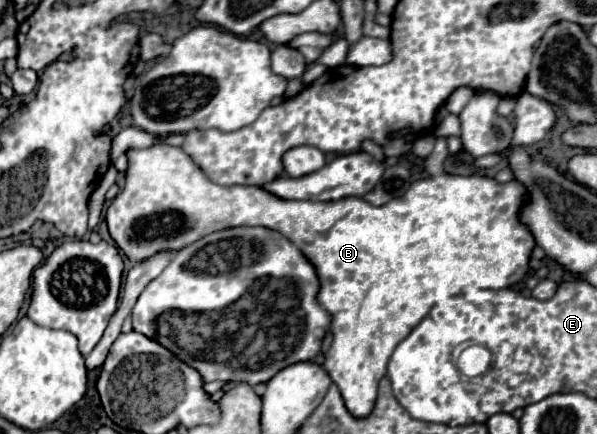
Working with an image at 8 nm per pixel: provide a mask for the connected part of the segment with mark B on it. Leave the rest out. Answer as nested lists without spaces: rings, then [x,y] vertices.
[[[153,145],[149,149],[141,149],[141,151],[127,151],[129,157],[129,167],[127,167],[127,183],[121,189],[121,193],[113,199],[113,203],[107,207],[107,227],[109,227],[109,235],[113,237],[113,241],[119,245],[119,249],[129,257],[129,261],[133,263],[141,263],[149,257],[153,257],[157,251],[179,251],[191,243],[195,243],[197,239],[203,239],[205,235],[213,233],[213,231],[221,231],[221,229],[229,229],[229,227],[245,227],[245,225],[261,225],[261,227],[269,227],[273,231],[279,231],[281,235],[285,235],[293,245],[301,247],[303,255],[309,259],[309,263],[313,263],[317,277],[319,277],[319,293],[317,293],[317,301],[319,305],[329,311],[331,315],[331,333],[333,333],[333,343],[329,347],[329,359],[325,353],[325,371],[329,373],[331,381],[339,387],[345,407],[349,409],[351,415],[355,417],[367,417],[375,405],[377,399],[377,385],[381,381],[381,377],[385,377],[387,373],[387,361],[389,355],[393,353],[393,349],[397,347],[397,343],[401,343],[401,339],[405,339],[405,335],[409,335],[409,331],[413,331],[413,327],[417,327],[417,323],[431,311],[431,307],[449,297],[449,295],[459,295],[465,293],[467,287],[481,287],[481,289],[505,289],[511,287],[515,283],[519,283],[525,273],[529,271],[529,255],[535,247],[535,239],[531,235],[531,231],[519,223],[517,219],[517,211],[523,203],[523,199],[527,199],[525,187],[517,181],[509,181],[509,183],[497,183],[495,179],[489,177],[481,177],[481,175],[449,175],[449,173],[441,173],[441,175],[433,175],[427,179],[419,179],[415,183],[411,183],[409,191],[405,191],[405,195],[401,195],[401,199],[391,199],[387,205],[375,207],[369,205],[365,199],[361,197],[349,197],[349,199],[339,199],[339,201],[285,201],[285,199],[277,199],[277,195],[265,191],[263,187],[223,187],[217,185],[213,181],[209,181],[205,177],[205,173],[189,159],[187,153],[183,153],[183,149],[179,147],[171,147],[171,145]]]

